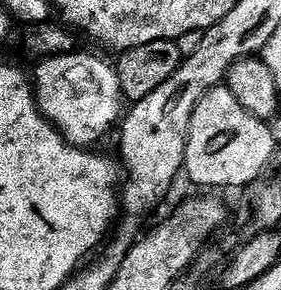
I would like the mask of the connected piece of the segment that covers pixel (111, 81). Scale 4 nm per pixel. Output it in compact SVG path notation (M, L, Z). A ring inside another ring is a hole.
M82 54L53 55L50 59L41 60L35 66L38 68L32 71L32 86L42 116L64 136L67 143L72 143L83 149L90 149L95 146L93 143L100 142L113 127L115 130L124 111L124 100L117 70L111 64L109 67L104 60L97 59L94 55Z

